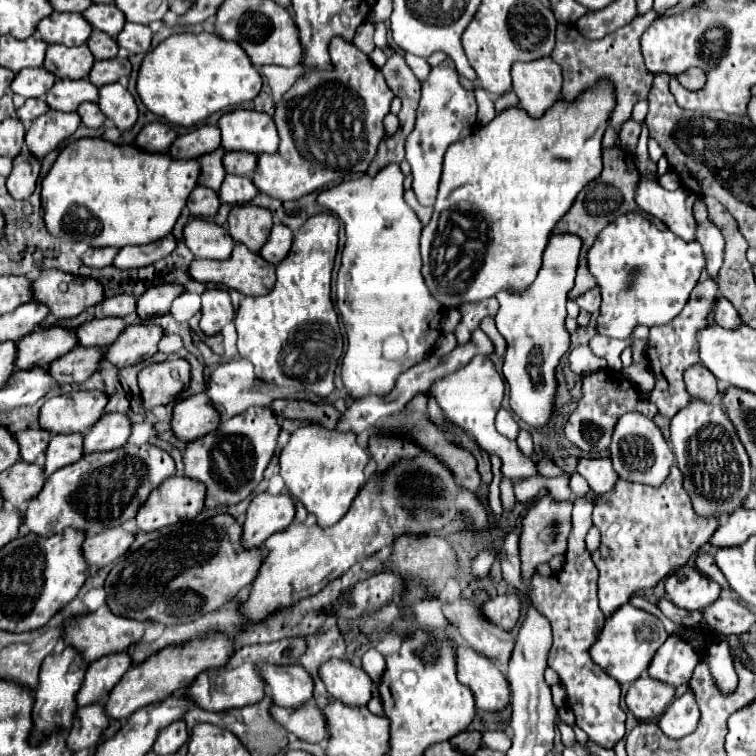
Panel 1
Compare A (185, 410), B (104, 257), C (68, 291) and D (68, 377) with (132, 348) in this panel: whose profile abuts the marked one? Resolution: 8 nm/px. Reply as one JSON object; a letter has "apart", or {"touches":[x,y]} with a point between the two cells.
{"A":"apart","B":"apart","C":"apart","D":{"touches":[101,358]}}

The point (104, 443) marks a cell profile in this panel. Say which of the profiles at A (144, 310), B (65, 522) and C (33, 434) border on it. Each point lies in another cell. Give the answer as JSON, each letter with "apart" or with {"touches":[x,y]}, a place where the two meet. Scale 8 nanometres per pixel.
{"A":"apart","B":{"touches":[104,451]},"C":"apart"}

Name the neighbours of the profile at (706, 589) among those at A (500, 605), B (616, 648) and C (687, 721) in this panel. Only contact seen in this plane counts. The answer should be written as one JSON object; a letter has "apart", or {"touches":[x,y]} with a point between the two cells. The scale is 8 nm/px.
{"A":"apart","B":"apart","C":"apart"}

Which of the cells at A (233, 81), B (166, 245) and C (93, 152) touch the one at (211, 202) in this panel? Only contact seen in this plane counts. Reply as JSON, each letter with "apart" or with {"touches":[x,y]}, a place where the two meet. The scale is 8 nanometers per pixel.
{"A":"apart","B":"apart","C":{"touches":[189,194]}}

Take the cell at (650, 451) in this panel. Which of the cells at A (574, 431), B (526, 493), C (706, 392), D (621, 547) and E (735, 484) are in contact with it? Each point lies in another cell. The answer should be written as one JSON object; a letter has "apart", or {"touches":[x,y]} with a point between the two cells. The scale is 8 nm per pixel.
{"A":{"touches":[618,421]},"B":"apart","C":"apart","D":{"touches":[647,484]},"E":{"touches":[672,450]}}

